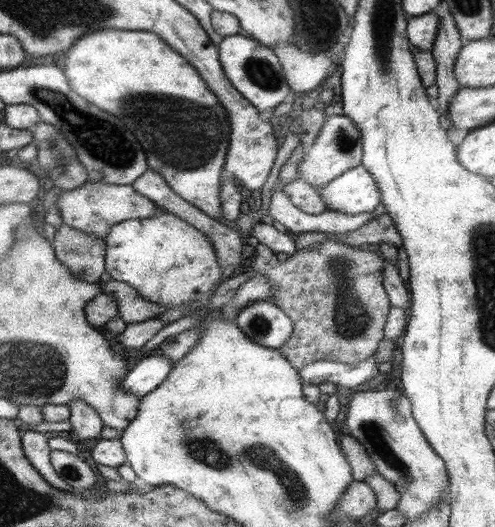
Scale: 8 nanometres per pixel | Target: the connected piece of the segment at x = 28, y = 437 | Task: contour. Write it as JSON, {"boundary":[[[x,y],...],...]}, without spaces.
{"boundary":[[[27,431],[21,436],[22,451],[26,459],[32,463],[32,467],[48,481],[48,485],[64,493],[75,493],[76,491],[70,488],[54,471],[50,460],[51,450],[48,446],[48,439],[44,432]]]}

